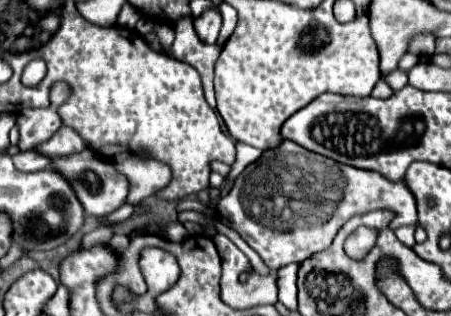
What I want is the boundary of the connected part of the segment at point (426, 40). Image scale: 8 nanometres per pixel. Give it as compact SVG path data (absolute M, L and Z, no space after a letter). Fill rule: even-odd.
M413 35L413 39L409 41L409 53L429 57L435 53L435 43L435 35Z

